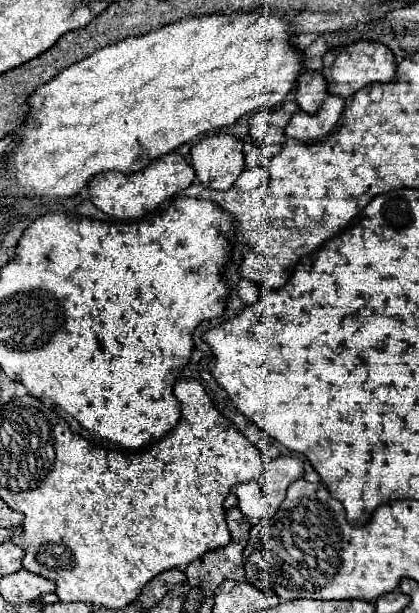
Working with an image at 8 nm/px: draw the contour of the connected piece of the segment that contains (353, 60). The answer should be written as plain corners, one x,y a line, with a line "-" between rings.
357,41
351,45
343,45
343,47
331,49
323,57
323,75
327,79
329,93
343,97
343,99
353,97
365,85
393,81
395,69
397,69
397,63
395,63
391,49
385,47
383,43
375,43
375,41

